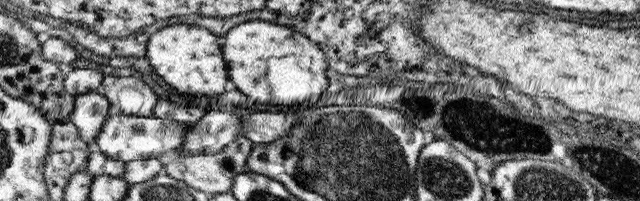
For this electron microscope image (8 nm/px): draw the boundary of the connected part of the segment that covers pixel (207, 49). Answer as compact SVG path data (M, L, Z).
M171 24L169 28L161 28L149 35L145 48L145 58L150 67L178 92L187 94L221 94L223 84L227 82L225 62L221 58L221 48L217 44L217 36L209 30L188 24Z

